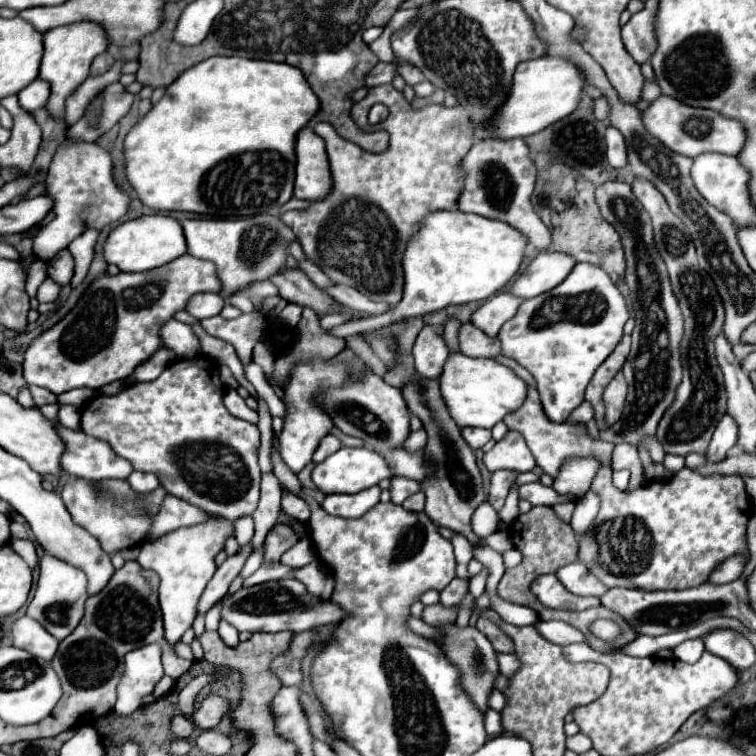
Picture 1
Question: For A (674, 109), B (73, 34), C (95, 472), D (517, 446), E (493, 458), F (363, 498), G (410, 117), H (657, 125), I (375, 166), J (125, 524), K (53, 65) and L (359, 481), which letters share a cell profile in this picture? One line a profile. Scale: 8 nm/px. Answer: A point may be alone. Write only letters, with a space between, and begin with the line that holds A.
A H
B K
C
D E
F
G I
J
L

